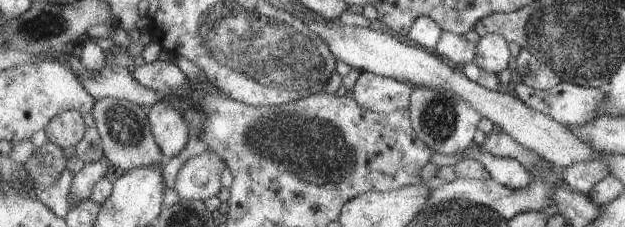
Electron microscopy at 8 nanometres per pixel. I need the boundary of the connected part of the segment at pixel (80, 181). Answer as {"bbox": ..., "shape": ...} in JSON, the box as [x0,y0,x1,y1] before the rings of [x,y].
{"bbox":[71,155,111,207],"shape":[[[104,155],[100,161],[86,164],[80,172],[76,174],[72,188],[71,198],[72,207],[78,203],[91,200],[94,187],[106,178],[106,173],[110,169],[111,163]]]}

